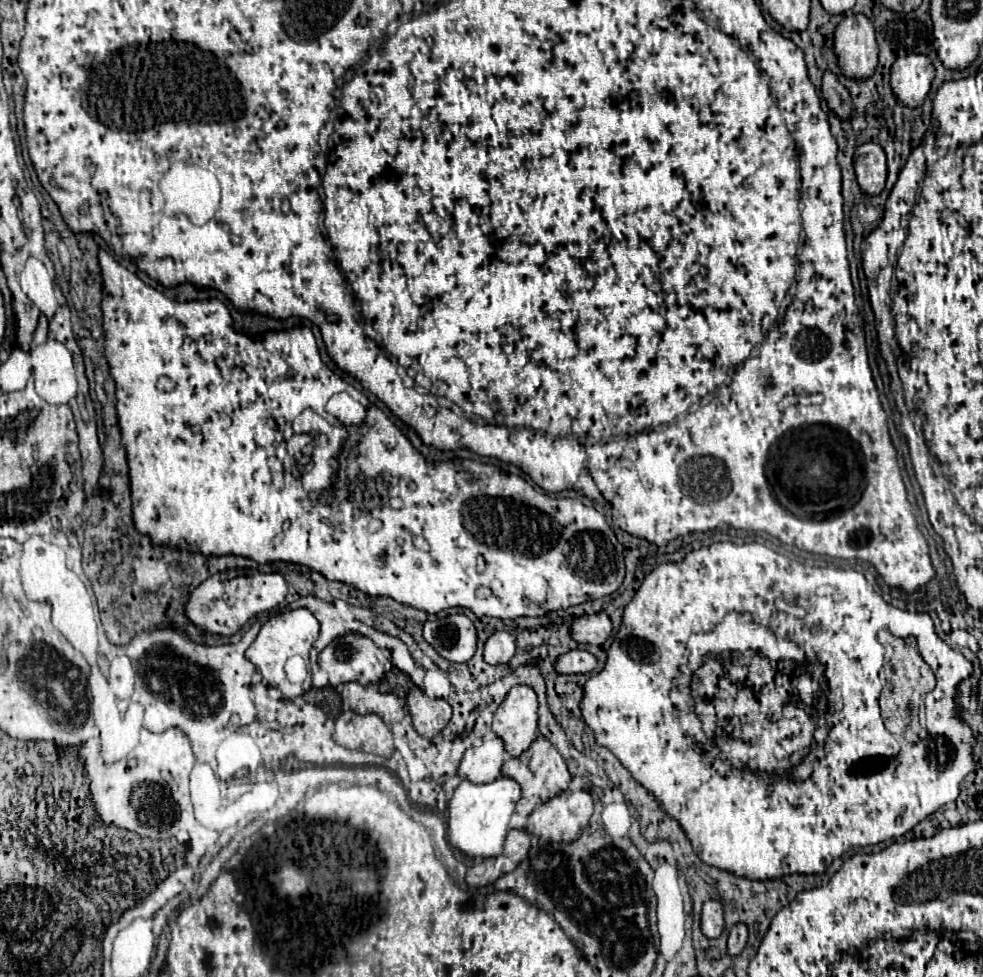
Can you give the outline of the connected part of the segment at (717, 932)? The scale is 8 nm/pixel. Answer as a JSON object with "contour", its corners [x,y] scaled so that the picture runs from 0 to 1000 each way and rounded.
{"contour":[[[719,921],[715,925],[715,936],[713,936],[713,952],[721,960],[733,958],[738,950],[738,940],[736,940],[736,925],[731,921]]]}

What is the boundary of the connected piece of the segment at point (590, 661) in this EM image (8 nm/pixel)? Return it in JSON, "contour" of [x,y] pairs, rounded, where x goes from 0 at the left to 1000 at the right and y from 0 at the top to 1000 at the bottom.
{"contour":[[[581,665],[573,669],[565,684],[571,690],[597,690],[607,682],[607,673],[597,665]]]}

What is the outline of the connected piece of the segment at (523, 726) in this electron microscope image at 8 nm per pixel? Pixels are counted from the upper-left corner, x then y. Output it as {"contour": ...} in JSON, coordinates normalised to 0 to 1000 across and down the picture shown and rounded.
{"contour":[[[528,700],[518,706],[502,735],[502,749],[514,759],[520,774],[530,774],[546,755],[546,710]]]}

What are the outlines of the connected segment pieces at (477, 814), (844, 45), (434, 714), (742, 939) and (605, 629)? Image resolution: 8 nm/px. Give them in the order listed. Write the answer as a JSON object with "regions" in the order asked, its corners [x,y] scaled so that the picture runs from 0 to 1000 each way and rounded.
{"regions":[[[[508,794],[497,802],[481,802],[471,798],[457,819],[457,862],[475,876],[508,876],[518,850],[518,837],[530,817],[530,805],[516,794]]],[[[864,12],[849,31],[849,55],[864,80],[884,80],[892,68],[892,43],[888,23],[880,14]]],[[[424,702],[414,710],[414,721],[422,747],[432,755],[445,753],[445,749],[449,749],[459,737],[459,723],[455,721],[455,716],[436,714]]],[[[750,944],[750,946],[744,950],[744,954],[742,954],[742,966],[740,966],[744,979],[750,979],[750,976],[758,970],[760,958],[762,958],[762,954],[760,954],[760,948],[758,948],[756,944]]],[[[615,626],[603,631],[591,631],[581,641],[581,651],[591,659],[613,659],[622,651],[624,639]]]]}

